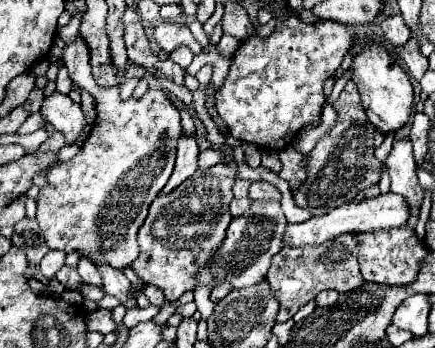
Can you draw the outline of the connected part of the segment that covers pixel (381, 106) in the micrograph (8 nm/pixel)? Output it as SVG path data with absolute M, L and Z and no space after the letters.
M361 41L361 51L355 53L351 63L351 79L355 81L361 105L369 117L369 121L381 131L391 133L403 127L411 119L411 107L413 107L413 85L403 71L403 67L395 61L395 57L383 47L381 41Z

